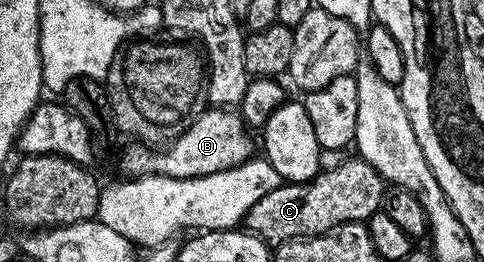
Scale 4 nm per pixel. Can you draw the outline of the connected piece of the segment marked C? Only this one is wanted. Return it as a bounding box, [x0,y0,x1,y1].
[242,157,386,245]

